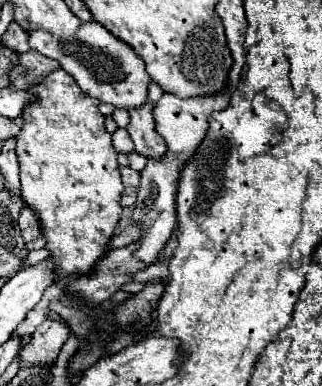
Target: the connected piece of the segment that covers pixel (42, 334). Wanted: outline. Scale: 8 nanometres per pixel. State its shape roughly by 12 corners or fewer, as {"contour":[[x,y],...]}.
{"contour":[[48,319],[20,349],[20,365],[48,365],[72,335]]}

